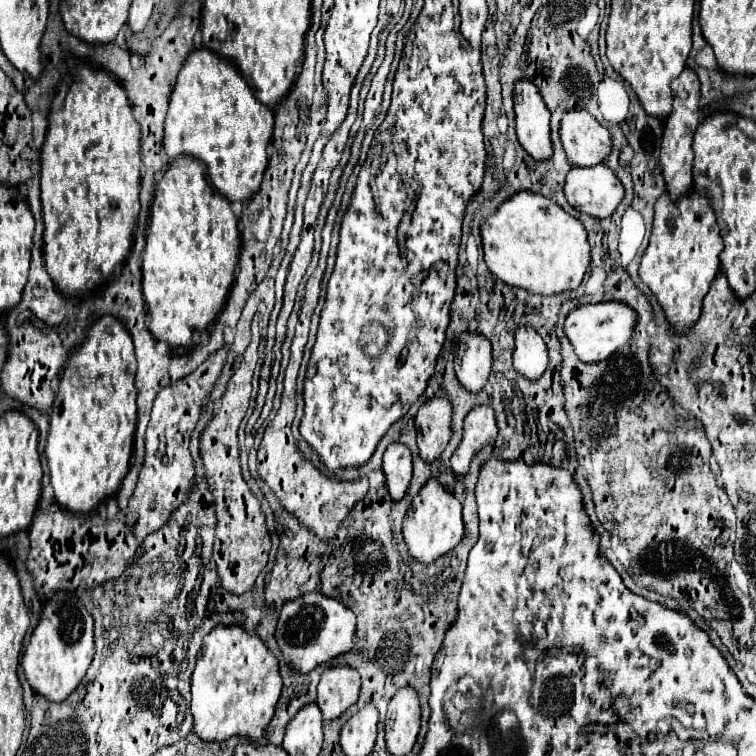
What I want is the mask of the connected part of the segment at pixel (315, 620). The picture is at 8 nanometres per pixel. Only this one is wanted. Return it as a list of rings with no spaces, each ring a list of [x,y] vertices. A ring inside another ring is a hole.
[[[307,592],[293,600],[287,600],[279,622],[277,622],[277,644],[283,656],[297,672],[311,672],[315,666],[329,662],[331,658],[353,648],[355,636],[355,612],[341,604],[335,598],[325,596],[323,592]]]

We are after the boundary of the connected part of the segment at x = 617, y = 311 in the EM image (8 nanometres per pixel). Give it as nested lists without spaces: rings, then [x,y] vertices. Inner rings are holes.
[[[597,302],[597,304],[583,304],[573,308],[563,324],[565,336],[573,344],[573,350],[581,362],[599,362],[609,358],[619,346],[629,342],[633,336],[635,314],[623,302]]]

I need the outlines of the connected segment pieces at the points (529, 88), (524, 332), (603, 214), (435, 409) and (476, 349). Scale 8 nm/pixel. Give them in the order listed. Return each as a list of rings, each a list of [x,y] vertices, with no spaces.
[[[523,76],[515,80],[515,130],[521,146],[535,160],[547,160],[551,156],[549,136],[549,110],[531,78]]]
[[[523,324],[515,332],[515,352],[513,352],[513,366],[519,374],[527,380],[539,378],[549,364],[547,346],[537,330],[529,324]]]
[[[603,162],[601,164],[595,164],[595,166],[573,166],[569,172],[567,172],[567,178],[565,178],[565,198],[567,202],[579,210],[579,212],[587,212],[595,218],[609,218],[615,208],[619,206],[619,202],[623,200],[623,184],[619,182],[619,178],[613,174],[611,168],[607,168]]]
[[[445,398],[427,400],[415,416],[415,426],[421,458],[437,460],[451,436],[451,402]]]
[[[463,332],[457,338],[455,374],[469,392],[479,392],[491,374],[491,342],[481,332]]]

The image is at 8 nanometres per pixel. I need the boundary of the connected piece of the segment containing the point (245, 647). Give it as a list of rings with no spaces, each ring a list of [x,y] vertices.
[[[217,624],[203,638],[191,676],[191,712],[195,718],[195,732],[201,740],[223,742],[237,734],[257,740],[271,722],[283,682],[277,658],[257,636],[255,630],[247,632],[237,624]]]

